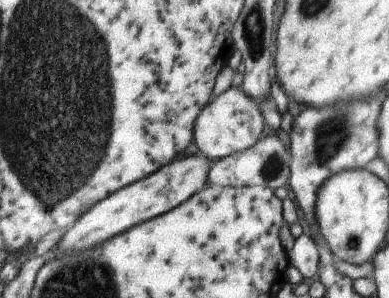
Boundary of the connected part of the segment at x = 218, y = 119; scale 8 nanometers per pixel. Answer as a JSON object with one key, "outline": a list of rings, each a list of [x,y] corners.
{"outline":[[[231,86],[224,94],[209,102],[198,117],[195,129],[195,144],[213,162],[252,148],[261,140],[266,130],[265,115],[261,104],[241,86]]]}

